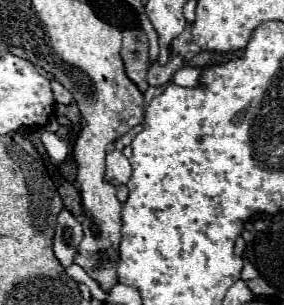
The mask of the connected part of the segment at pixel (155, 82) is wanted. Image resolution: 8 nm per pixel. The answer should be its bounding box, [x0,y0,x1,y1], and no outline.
[147,56,183,86]

